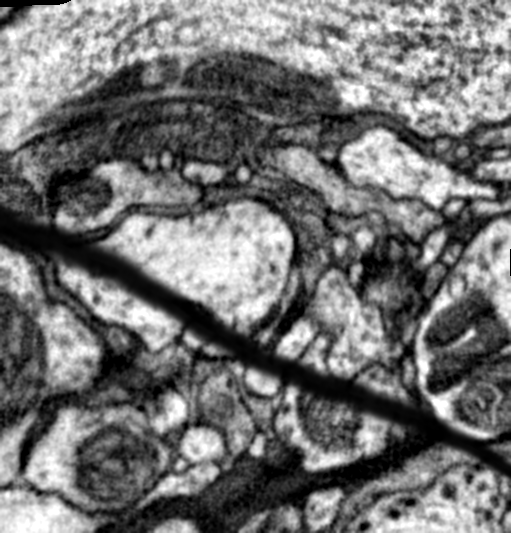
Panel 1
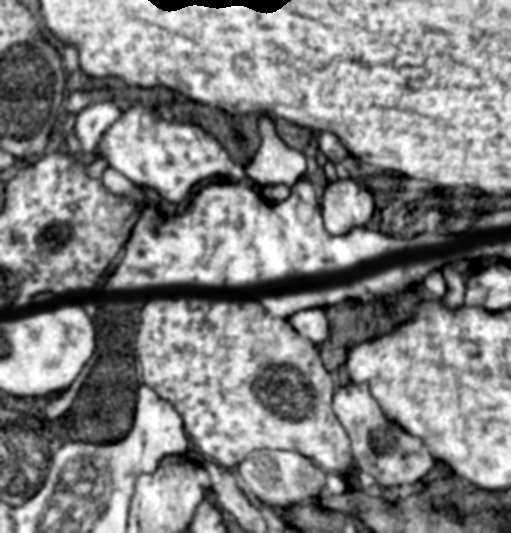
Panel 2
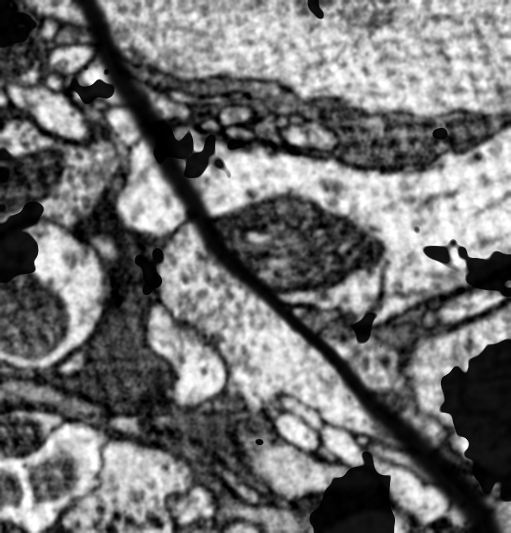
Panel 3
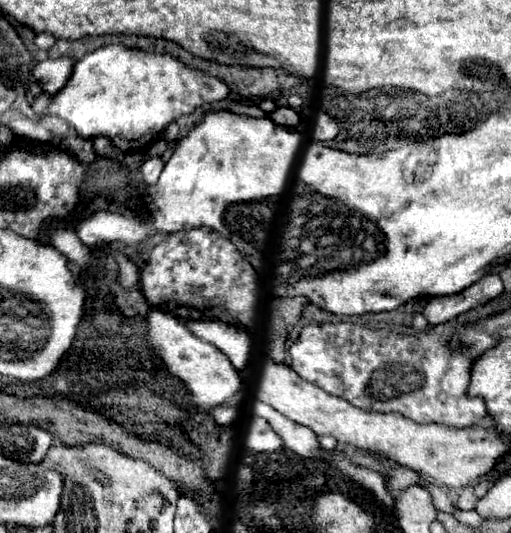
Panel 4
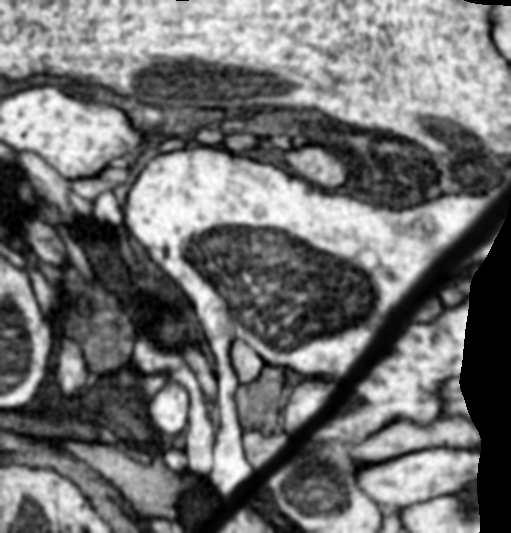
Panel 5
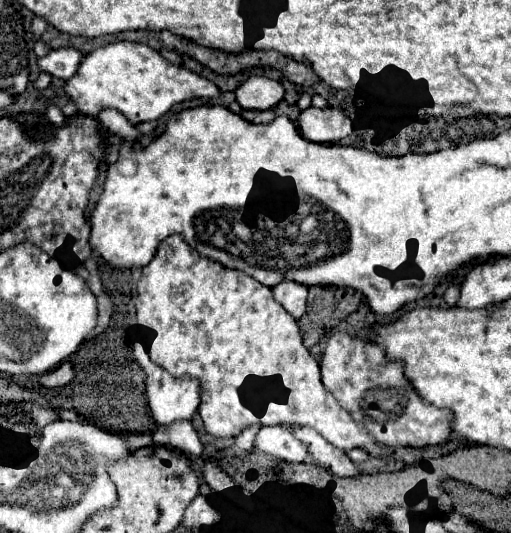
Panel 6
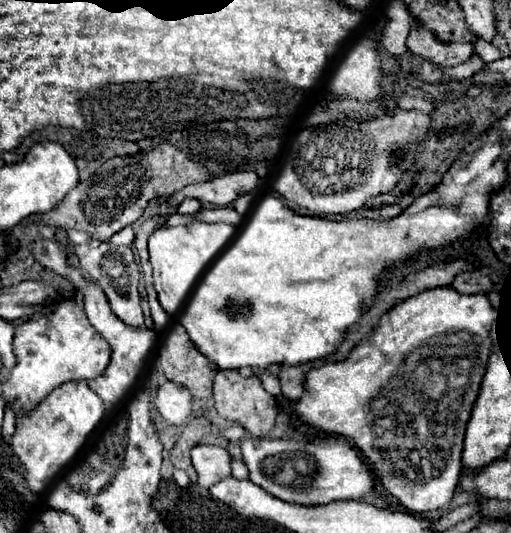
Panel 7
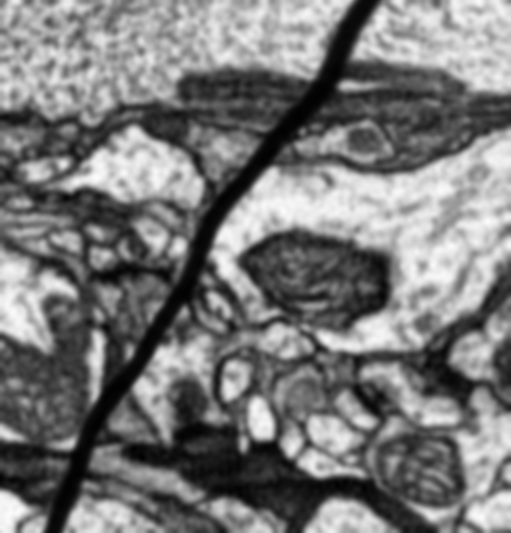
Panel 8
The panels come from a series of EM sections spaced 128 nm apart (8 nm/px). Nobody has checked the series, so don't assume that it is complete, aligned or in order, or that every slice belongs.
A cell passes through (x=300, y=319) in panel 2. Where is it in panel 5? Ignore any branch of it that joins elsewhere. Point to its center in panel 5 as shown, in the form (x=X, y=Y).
(x=247, y=365)

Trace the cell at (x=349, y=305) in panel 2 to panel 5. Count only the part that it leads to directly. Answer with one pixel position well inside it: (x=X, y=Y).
(x=257, y=404)

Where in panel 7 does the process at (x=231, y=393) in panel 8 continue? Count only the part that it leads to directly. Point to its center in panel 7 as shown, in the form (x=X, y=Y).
(x=172, y=403)

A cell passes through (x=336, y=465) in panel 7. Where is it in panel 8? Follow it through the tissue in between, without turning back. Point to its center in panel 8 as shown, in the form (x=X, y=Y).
(x=434, y=486)

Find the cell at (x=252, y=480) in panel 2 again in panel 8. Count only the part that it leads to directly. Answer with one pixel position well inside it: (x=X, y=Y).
(x=316, y=463)

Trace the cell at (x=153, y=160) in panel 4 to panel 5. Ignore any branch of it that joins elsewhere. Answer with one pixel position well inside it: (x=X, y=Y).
(x=107, y=212)

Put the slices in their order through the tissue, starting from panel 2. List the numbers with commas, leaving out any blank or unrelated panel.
2, 6, 3, 4, 5, 8, 1, 7

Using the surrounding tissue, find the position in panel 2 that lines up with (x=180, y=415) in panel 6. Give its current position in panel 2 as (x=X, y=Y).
(x=175, y=427)

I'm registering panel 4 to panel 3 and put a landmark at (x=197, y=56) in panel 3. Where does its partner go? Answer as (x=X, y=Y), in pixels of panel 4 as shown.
(x=239, y=31)

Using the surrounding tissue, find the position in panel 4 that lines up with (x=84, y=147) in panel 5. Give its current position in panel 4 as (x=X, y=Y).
(x=137, y=119)

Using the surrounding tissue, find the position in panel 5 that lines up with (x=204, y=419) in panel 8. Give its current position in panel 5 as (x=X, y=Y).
(x=150, y=435)

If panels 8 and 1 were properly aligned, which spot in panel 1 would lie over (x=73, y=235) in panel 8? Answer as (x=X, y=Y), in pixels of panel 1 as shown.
(x=439, y=245)

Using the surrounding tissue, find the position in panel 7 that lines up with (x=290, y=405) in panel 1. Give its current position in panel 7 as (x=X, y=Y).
(x=135, y=433)

